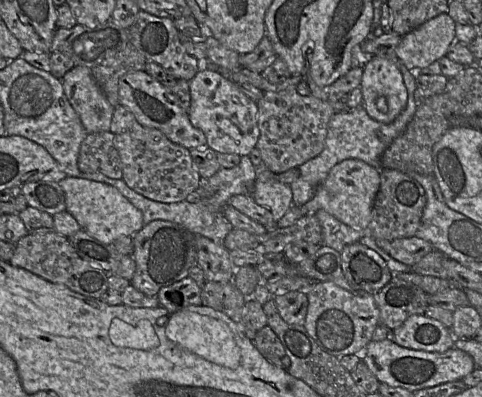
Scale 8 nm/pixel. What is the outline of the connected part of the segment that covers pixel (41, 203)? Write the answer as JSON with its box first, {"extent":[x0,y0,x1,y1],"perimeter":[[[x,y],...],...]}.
{"extent":[19,181,66,215],"perimeter":[[[31,181],[21,186],[19,192],[31,207],[45,211],[50,215],[66,210],[65,194],[54,181]]]}

